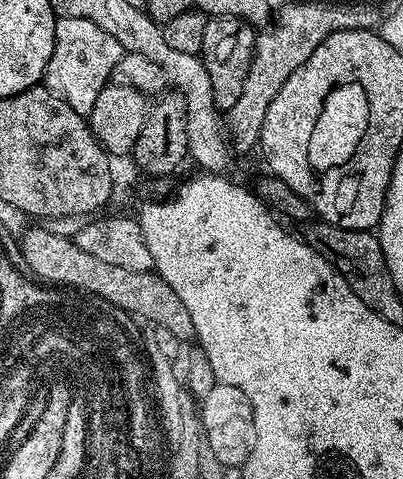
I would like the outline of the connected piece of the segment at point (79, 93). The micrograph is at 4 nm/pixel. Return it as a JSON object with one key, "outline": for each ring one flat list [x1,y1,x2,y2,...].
{"outline":[[58,16,55,26,55,46,51,50,51,58,45,67,44,87,50,88,55,95,63,98,75,114,89,117,91,106,95,106,95,98,99,98,99,90,113,80,113,71,123,54,119,41,111,38,107,30,95,26,87,18,71,18]]}

